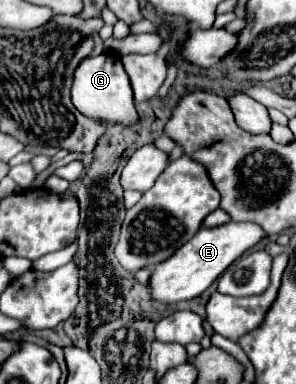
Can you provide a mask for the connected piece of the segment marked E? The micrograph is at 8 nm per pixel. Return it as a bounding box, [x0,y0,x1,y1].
[149,221,267,303]

